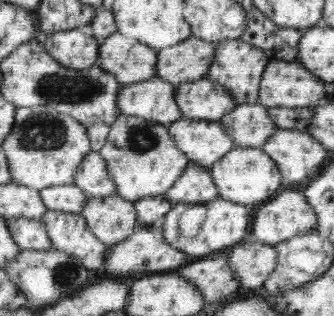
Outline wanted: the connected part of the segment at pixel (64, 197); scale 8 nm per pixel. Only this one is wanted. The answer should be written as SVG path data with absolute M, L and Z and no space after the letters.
M75 183L44 188L39 194L49 210L68 213L81 213L88 198Z

